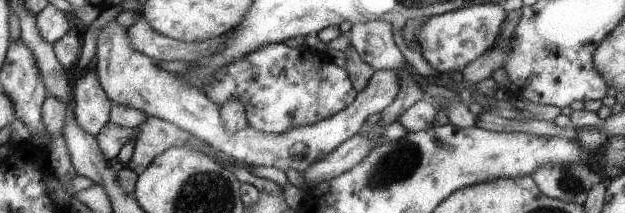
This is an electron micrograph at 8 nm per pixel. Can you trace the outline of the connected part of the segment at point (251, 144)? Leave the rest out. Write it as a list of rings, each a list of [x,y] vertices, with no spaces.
[[[111,20],[100,31],[95,57],[98,61],[97,72],[113,104],[126,105],[145,112],[149,117],[157,117],[177,124],[187,130],[206,146],[219,150],[225,156],[231,156],[235,162],[247,166],[274,167],[283,172],[296,170],[303,172],[314,160],[328,156],[347,138],[354,136],[367,117],[381,113],[396,98],[398,92],[397,74],[393,70],[374,71],[365,82],[362,92],[357,92],[353,101],[329,119],[308,126],[291,128],[278,134],[253,130],[251,126],[237,132],[227,132],[221,126],[217,104],[213,104],[201,90],[183,82],[183,76],[167,72],[155,64],[147,54],[141,54],[131,46],[129,29],[121,26],[117,20]]]

